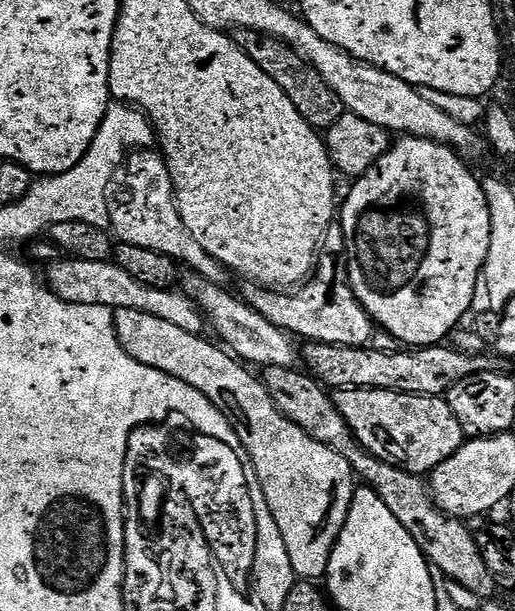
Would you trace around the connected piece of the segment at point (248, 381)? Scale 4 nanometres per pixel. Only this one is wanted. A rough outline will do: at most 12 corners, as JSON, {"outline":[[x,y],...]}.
{"outline":[[116,309],[119,345],[229,418],[294,576],[324,580],[353,500],[335,449],[216,342]]}

